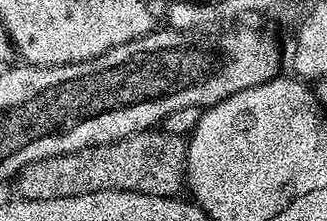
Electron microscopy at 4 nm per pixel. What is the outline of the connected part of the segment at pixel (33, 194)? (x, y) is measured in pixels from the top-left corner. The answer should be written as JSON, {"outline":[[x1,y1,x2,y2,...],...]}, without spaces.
{"outline":[[161,130,134,132,116,142,97,144,78,152,65,152,40,162,28,162,18,172,17,195,24,200,76,198,76,194,92,194,96,190,128,190,153,196,177,197,186,178,186,145,181,136]]}

